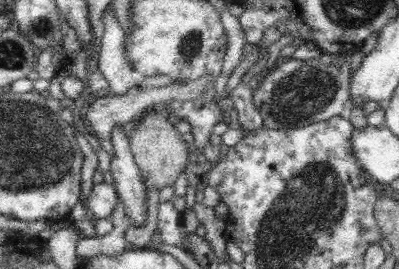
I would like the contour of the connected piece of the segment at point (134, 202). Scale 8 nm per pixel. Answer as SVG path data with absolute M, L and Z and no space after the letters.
M122 127L113 129L112 140L115 144L115 155L111 158L109 171L132 225L145 227L149 221L149 195L143 170L135 162L130 139Z

